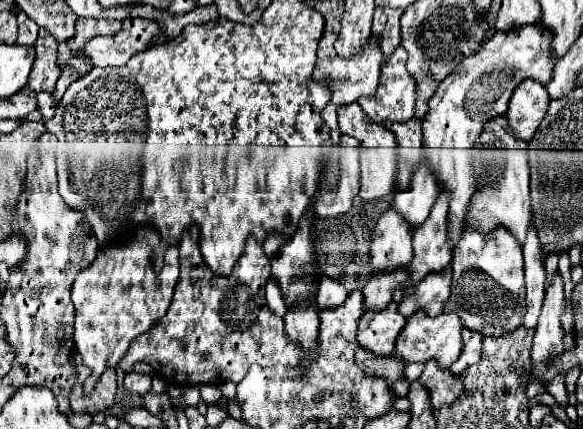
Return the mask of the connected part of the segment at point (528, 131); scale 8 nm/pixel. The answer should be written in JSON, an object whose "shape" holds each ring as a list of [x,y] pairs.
{"shape":[[[527,79],[523,81],[517,91],[513,93],[509,101],[509,109],[505,113],[505,119],[511,127],[511,131],[523,139],[533,139],[533,133],[537,131],[541,119],[545,117],[545,107],[549,105],[551,97],[541,83]]]}

